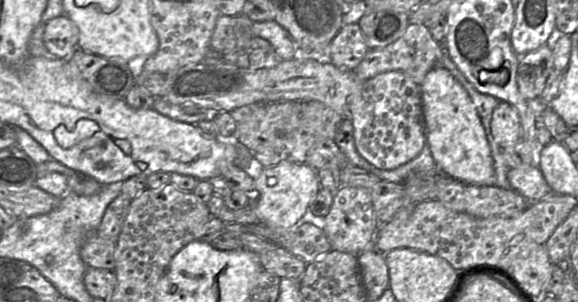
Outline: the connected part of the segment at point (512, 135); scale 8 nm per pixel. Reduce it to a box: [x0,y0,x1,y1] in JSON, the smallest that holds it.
[491,101,521,150]

